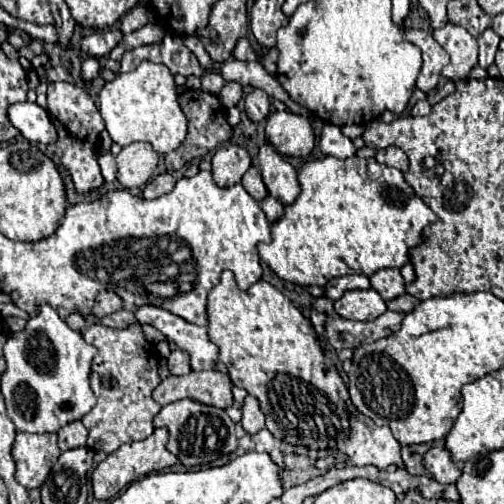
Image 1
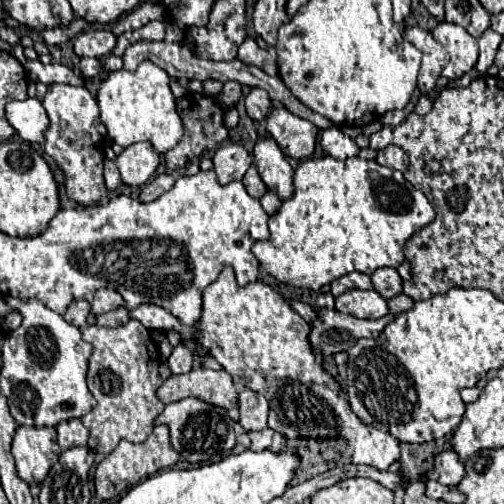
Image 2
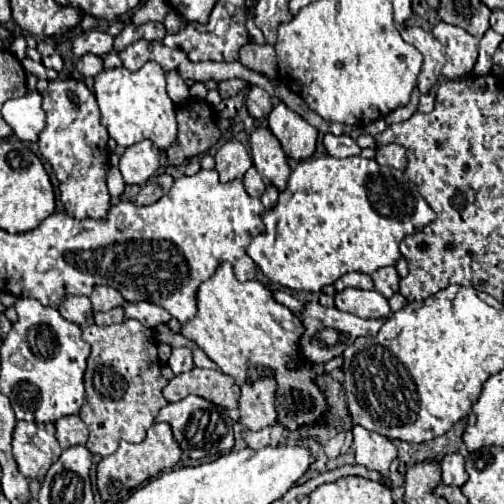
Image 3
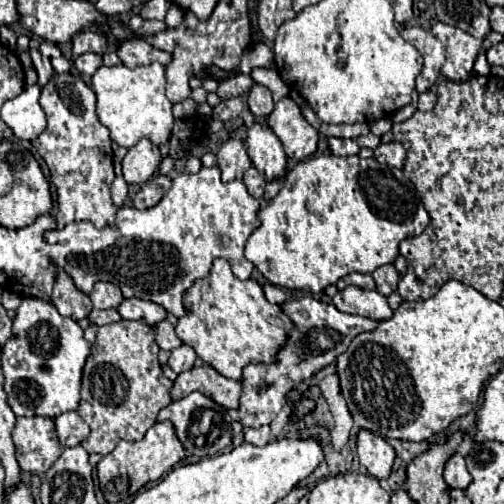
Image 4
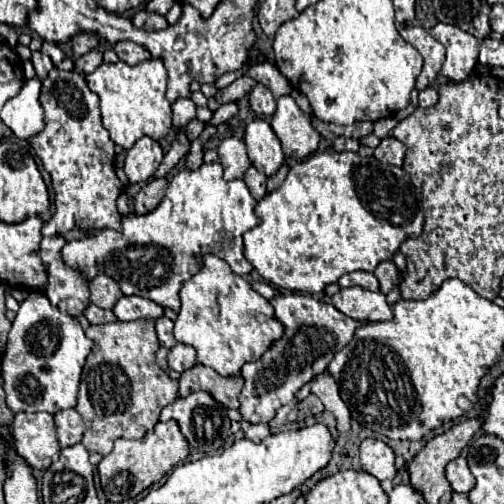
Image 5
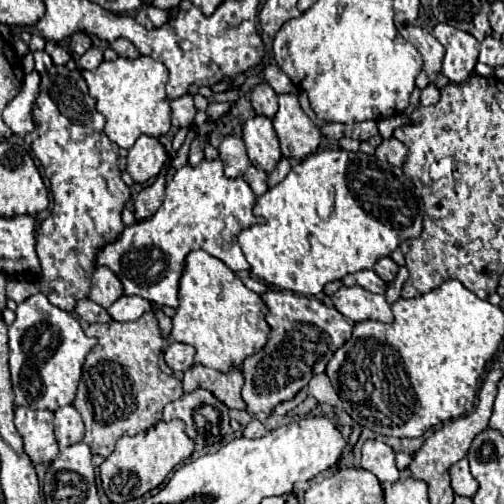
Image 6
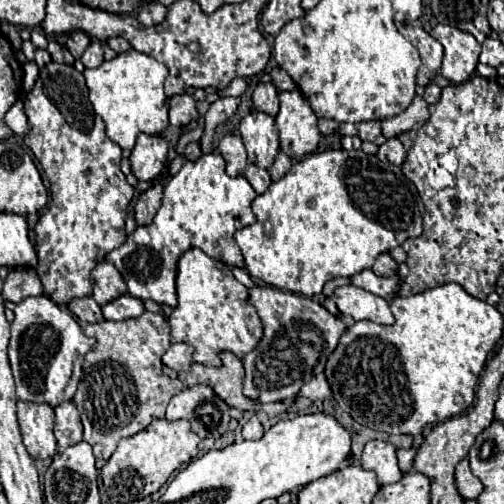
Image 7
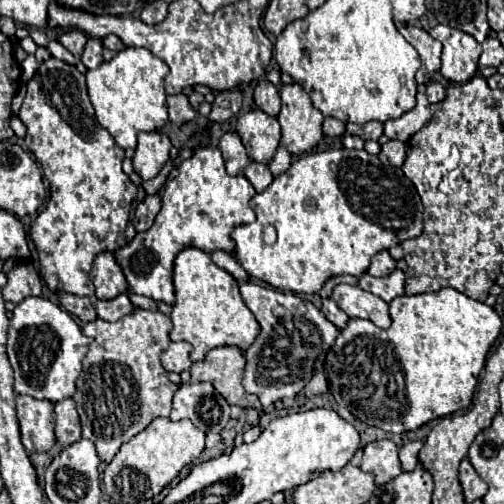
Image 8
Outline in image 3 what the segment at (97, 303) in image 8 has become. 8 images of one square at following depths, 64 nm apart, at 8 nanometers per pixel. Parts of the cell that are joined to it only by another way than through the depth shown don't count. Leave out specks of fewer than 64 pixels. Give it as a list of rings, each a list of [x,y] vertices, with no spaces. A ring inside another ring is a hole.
[[[124,302],[122,308],[126,318],[138,320],[146,328],[156,328],[158,324],[170,320],[170,314],[152,302]]]

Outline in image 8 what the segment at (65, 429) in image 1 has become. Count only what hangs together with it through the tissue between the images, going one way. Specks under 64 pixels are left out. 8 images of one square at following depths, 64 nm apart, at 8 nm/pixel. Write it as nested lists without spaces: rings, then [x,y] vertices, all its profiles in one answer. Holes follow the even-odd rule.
[[[72,398],[54,404],[54,422],[56,422],[56,438],[60,440],[62,446],[70,446],[76,440],[80,440],[80,418]]]

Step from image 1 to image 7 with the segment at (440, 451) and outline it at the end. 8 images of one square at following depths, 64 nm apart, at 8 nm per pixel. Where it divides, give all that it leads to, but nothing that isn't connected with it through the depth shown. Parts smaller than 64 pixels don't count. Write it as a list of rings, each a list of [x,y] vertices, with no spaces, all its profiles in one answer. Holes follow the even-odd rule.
[[[466,458],[456,466],[456,486],[464,500],[474,500],[484,490],[484,484],[472,474]]]

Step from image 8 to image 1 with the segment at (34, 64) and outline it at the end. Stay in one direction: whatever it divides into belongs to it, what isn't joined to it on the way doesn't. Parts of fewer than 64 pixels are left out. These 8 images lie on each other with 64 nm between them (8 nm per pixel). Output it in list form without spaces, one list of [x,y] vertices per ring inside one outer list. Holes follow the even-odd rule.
[[[18,102],[8,108],[8,118],[14,128],[30,142],[50,144],[56,140],[56,130],[50,114],[36,102]]]

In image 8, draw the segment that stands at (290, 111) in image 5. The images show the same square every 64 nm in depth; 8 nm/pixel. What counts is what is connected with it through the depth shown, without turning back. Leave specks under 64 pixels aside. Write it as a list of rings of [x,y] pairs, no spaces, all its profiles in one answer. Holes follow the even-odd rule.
[[[286,84],[280,90],[282,110],[278,122],[282,126],[282,146],[290,154],[304,154],[312,150],[322,138],[324,114],[314,108],[310,96],[300,84]]]

